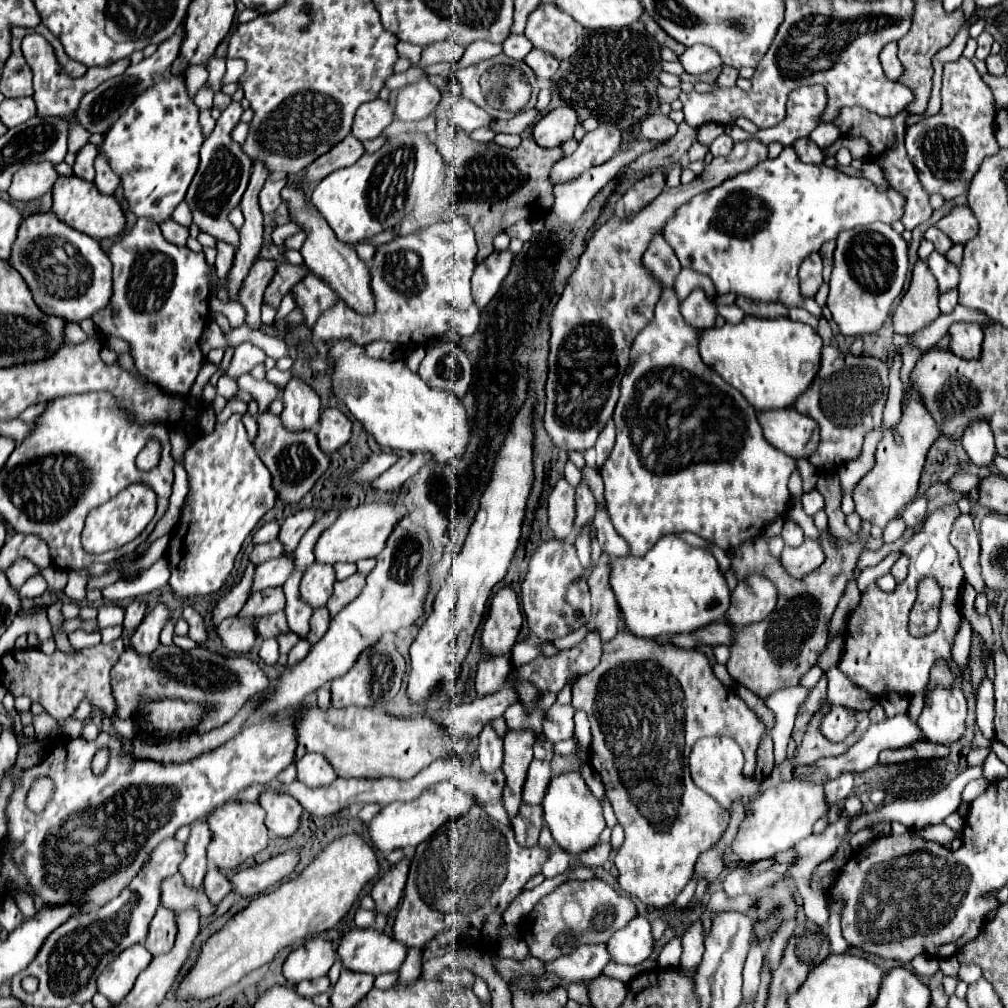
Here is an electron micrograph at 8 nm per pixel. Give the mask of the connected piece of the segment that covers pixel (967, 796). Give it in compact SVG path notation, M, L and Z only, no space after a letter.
M980 777L980 779L970 781L970 783L964 787L964 791L962 791L962 801L964 801L964 803L974 801L976 797L980 797L980 795L986 791L988 785L990 785L990 781L988 781L986 777Z

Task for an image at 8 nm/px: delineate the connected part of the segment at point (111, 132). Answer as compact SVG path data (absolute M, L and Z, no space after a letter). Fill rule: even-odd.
M166 71L164 77L156 79L154 87L150 87L148 91L140 93L134 99L128 111L108 129L108 133L104 135L104 143L98 149L102 155L108 157L110 167L120 175L124 197L130 205L130 211L136 217L146 217L160 225L172 217L172 211L184 199L188 185L200 163L198 153L200 153L202 143L204 143L204 137L200 131L200 123L198 123L198 107L188 97L184 79L174 77Z

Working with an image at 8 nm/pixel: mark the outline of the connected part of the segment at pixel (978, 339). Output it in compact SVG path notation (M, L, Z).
M952 323L950 329L950 351L964 359L978 359L980 357L980 343L982 343L982 327L978 323Z

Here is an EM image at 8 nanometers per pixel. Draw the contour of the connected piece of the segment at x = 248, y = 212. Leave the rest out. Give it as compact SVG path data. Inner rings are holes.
M256 163L252 167L252 177L250 177L248 189L246 189L246 193L242 197L242 203L240 203L240 209L242 209L242 213L246 217L246 223L240 229L240 247L236 251L234 265L232 265L230 273L228 273L228 289L230 289L232 299L236 299L242 281L246 279L250 267L254 265L254 261L260 255L264 221L263 213L258 207L258 193L260 193L260 187L264 185L264 181L266 181L266 171L262 169L262 163Z

